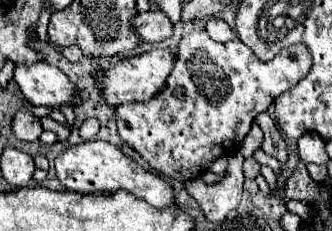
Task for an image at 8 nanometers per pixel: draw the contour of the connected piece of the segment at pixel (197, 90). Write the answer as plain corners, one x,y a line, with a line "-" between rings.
194,30
190,34
184,34
178,46
174,70
168,76
168,82
162,92
158,92
150,102
120,104
116,108
120,138
130,148
134,148
156,172
166,174
166,178
174,178
180,182
194,180
208,170
212,160
238,152
254,118
260,112
266,112
278,94
294,88
310,72
310,66
310,50
306,50
306,46
302,44
280,50
274,60
262,62
238,38
220,44
214,42
204,30

